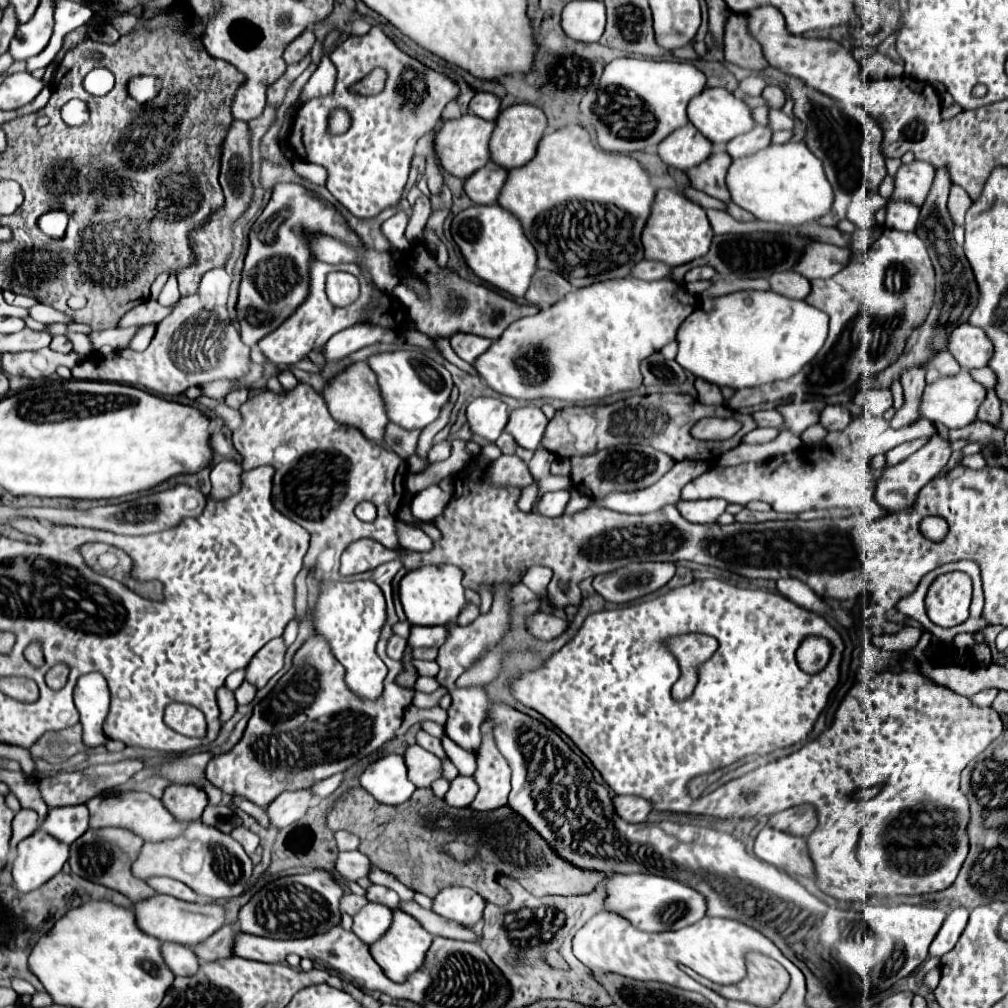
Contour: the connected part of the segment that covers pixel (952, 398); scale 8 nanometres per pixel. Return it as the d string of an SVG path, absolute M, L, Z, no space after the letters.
M959 371L957 375L949 375L949 377L939 377L937 381L929 383L921 395L921 403L919 403L919 415L933 421L933 423L941 423L947 429L957 429L957 427L965 427L971 421L977 419L977 407L981 405L985 397L985 387L979 385L977 381L973 381L973 377L967 371Z

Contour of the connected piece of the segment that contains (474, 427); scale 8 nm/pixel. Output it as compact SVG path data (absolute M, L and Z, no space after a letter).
M477 397L467 405L467 421L473 433L495 441L509 421L509 407L501 399Z

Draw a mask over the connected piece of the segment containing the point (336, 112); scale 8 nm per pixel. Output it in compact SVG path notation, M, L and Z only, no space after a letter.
M333 109L331 115L329 115L329 123L327 123L327 131L331 135L339 135L339 133L345 133L351 125L351 117L345 109Z

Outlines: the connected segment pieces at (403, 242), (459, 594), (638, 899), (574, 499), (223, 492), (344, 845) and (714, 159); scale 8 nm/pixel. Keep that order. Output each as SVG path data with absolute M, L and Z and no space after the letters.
M399 212L381 225L382 233L392 245L395 245L393 246L393 251L400 253L410 252L411 244L405 237L408 221L406 214L400 215Z
M431 565L431 567L421 567L415 571L409 571L399 583L399 597L401 597L401 605L405 609L407 621L411 625L447 625L447 623L455 621L465 605L465 597L463 597L465 589L461 585L461 579L463 579L463 571L455 565Z
M611 875L605 885L607 897L605 897L605 911L619 913L623 919L627 919L631 925L643 931L661 933L661 931L677 931L687 925L693 925L701 917L705 917L705 901L703 895L695 889L667 879L659 875Z
M571 489L571 501L569 501L565 513L577 513L577 511L589 507L589 503L591 503L591 501L589 501L587 497L583 497L581 493L575 493L575 489Z
M227 459L215 463L211 467L211 483L213 483L211 497L215 501L223 501L223 499L229 499L231 495L239 493L241 473L243 473L243 467L239 463L233 463Z
M337 831L335 841L337 841L339 851L353 851L359 845L359 839L353 833L347 833L347 831Z
M717 145L709 159L705 159L703 163L687 171L689 183L699 191L705 191L707 195L715 199L729 203L731 199L729 199L729 191L725 185L725 175L727 175L729 165L731 165L731 157L725 153L723 145Z

